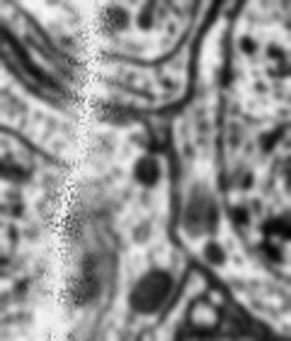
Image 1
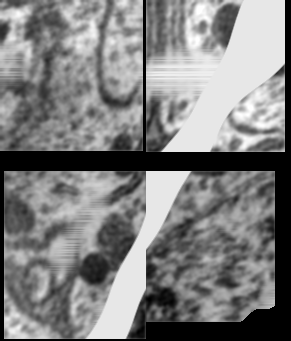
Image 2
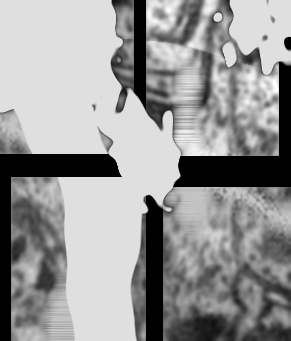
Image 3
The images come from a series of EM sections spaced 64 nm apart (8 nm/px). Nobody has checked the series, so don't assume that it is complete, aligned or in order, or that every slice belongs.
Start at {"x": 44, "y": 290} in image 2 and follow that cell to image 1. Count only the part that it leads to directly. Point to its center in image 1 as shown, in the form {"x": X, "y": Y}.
{"x": 204, "y": 316}

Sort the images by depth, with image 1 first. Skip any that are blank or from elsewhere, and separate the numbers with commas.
1, 2, 3

